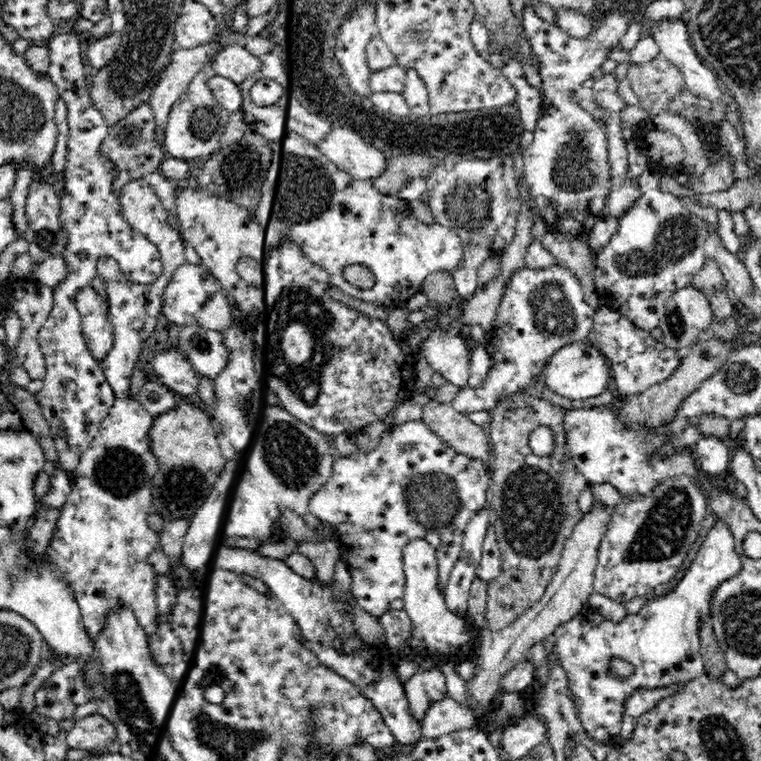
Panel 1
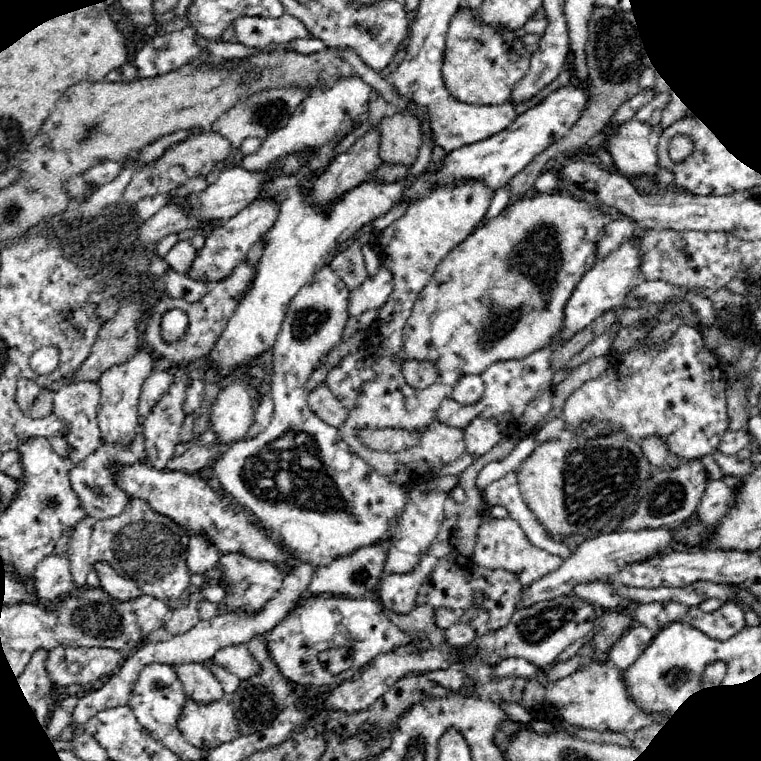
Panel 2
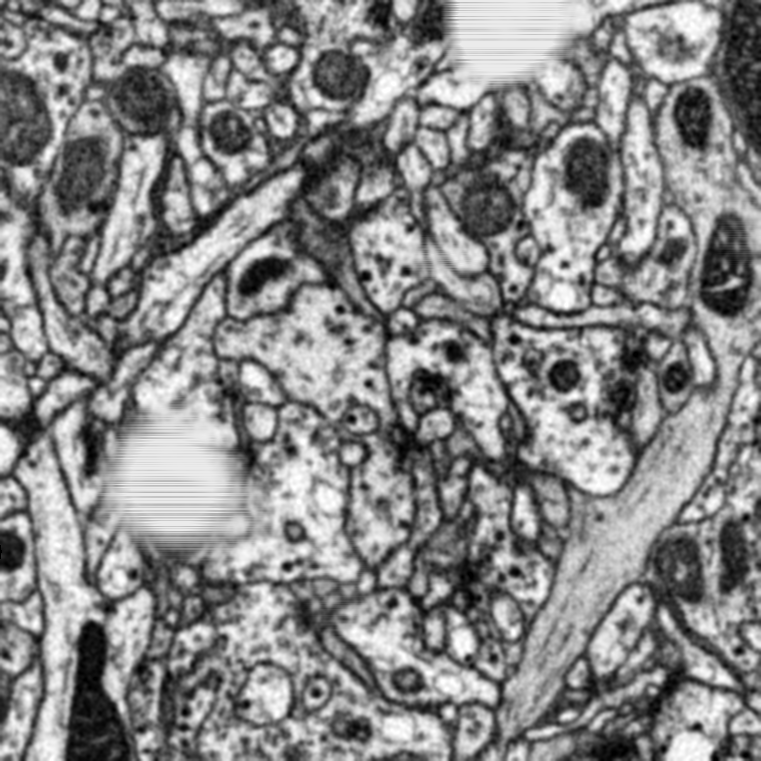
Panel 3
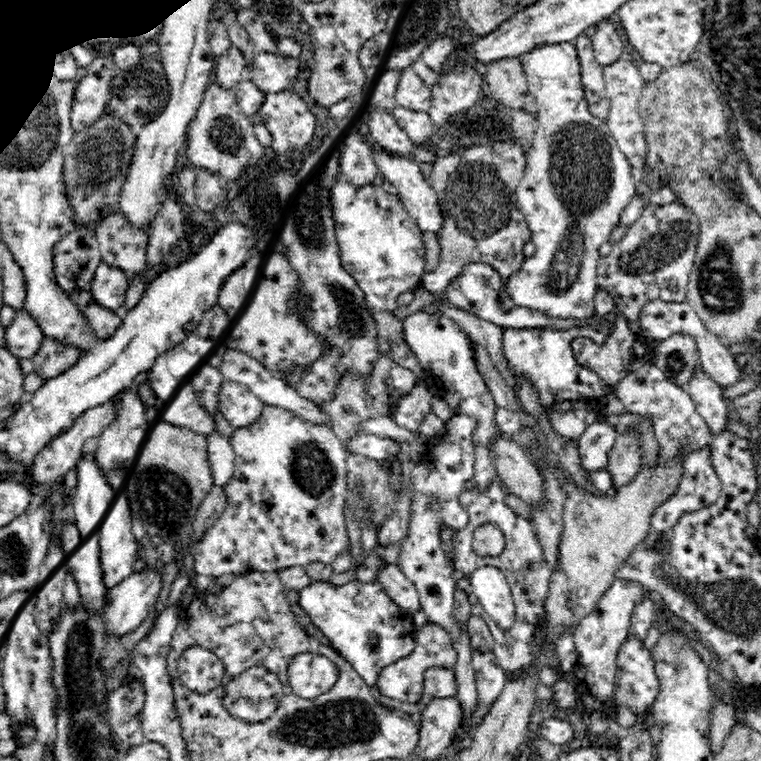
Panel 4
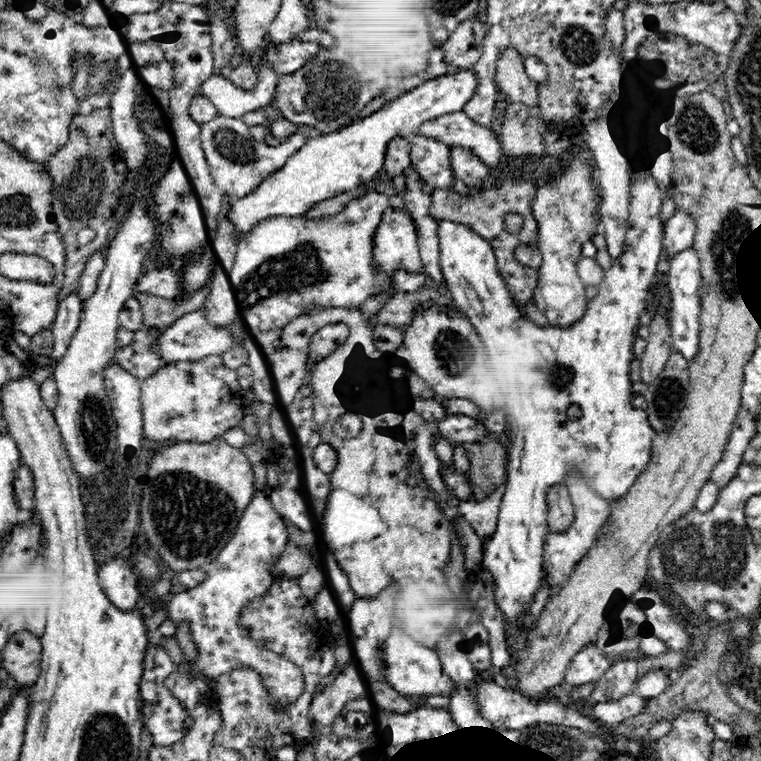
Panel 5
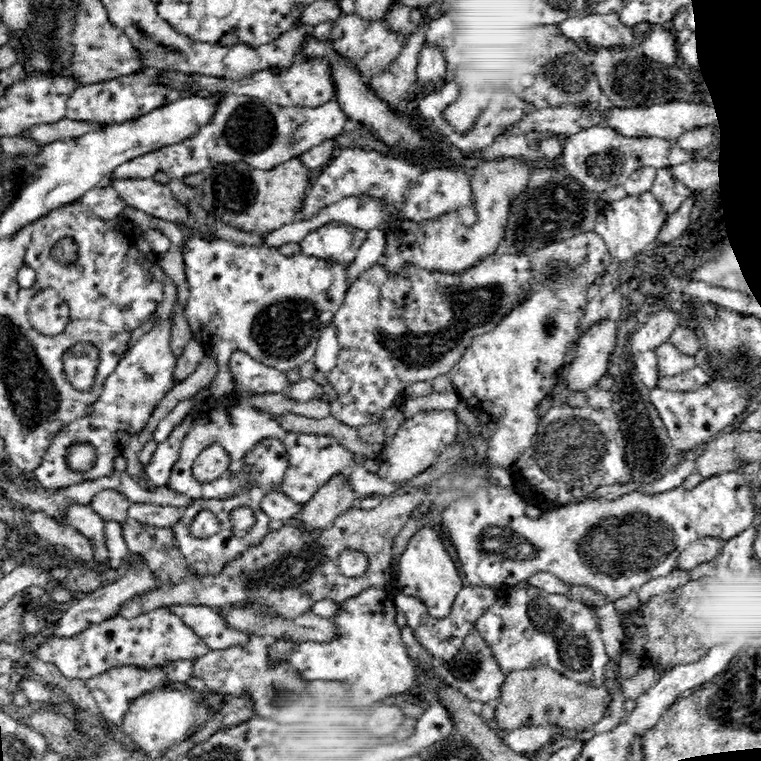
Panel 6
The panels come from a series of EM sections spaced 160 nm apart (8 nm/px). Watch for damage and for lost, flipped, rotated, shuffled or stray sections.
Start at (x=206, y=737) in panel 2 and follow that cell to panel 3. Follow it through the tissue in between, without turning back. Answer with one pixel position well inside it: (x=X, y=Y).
(x=152, y=31)

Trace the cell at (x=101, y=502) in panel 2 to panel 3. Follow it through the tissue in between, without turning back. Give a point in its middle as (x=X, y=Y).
(x=406, y=0)

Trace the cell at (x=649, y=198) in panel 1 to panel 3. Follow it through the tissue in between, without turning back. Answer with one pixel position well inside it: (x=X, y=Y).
(x=663, y=279)

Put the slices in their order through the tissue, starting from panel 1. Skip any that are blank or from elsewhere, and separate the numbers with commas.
1, 6, 4, 3, 5, 2

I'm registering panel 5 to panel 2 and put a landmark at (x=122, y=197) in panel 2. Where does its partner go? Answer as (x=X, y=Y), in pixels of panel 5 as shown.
(x=663, y=243)

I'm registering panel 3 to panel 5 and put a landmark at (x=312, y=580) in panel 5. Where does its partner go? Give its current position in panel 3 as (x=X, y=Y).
(x=297, y=585)

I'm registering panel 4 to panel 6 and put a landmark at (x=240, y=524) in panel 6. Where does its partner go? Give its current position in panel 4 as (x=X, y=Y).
(x=494, y=541)

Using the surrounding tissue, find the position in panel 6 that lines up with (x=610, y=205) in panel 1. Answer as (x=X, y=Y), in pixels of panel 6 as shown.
(x=593, y=581)

